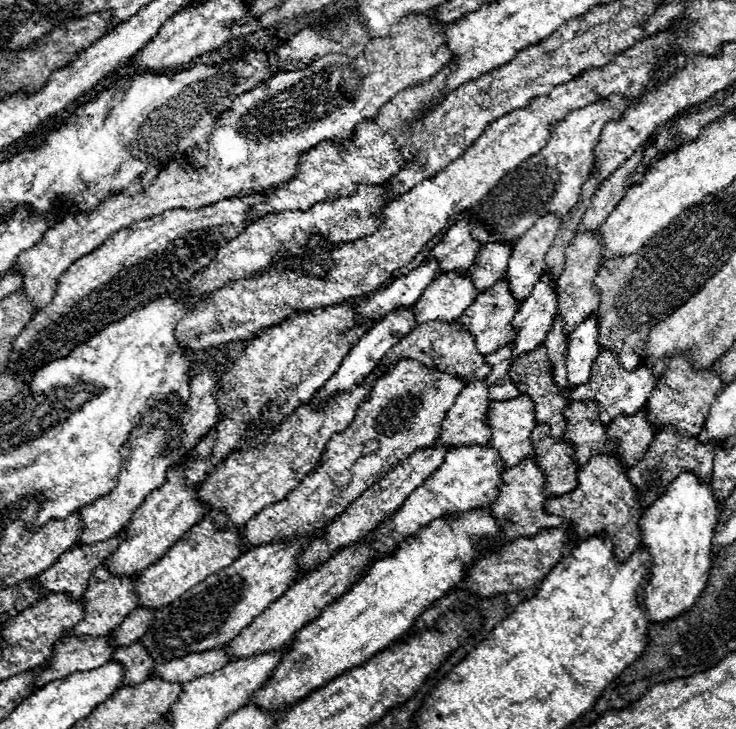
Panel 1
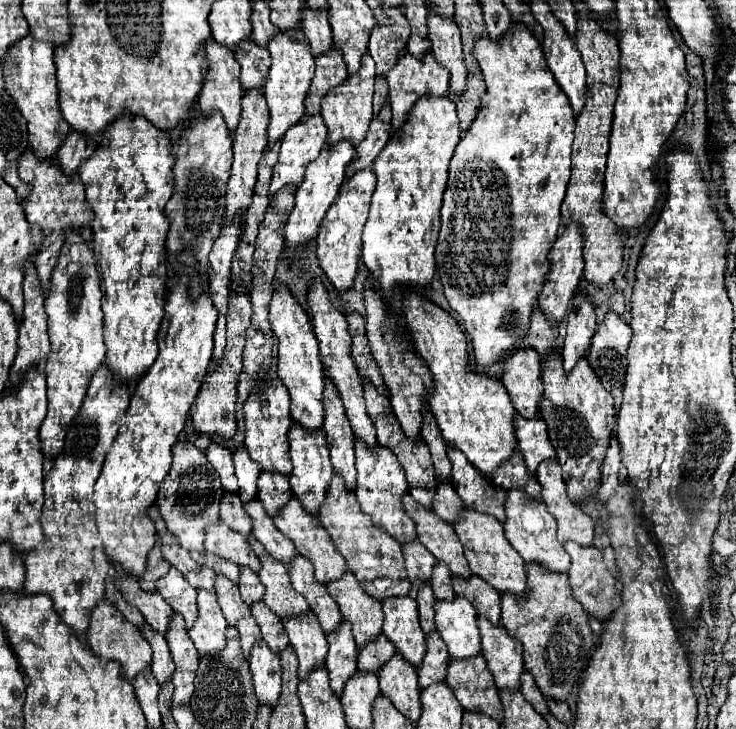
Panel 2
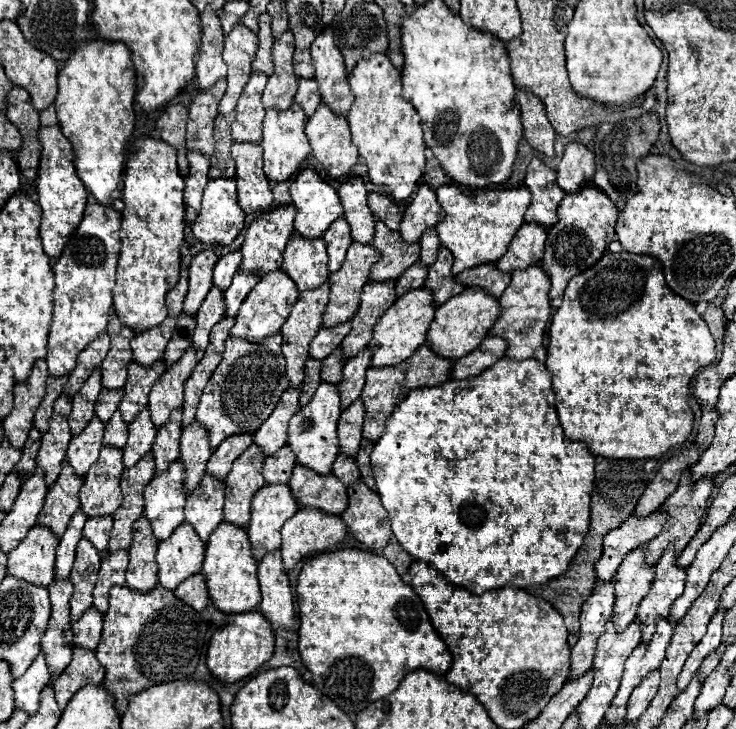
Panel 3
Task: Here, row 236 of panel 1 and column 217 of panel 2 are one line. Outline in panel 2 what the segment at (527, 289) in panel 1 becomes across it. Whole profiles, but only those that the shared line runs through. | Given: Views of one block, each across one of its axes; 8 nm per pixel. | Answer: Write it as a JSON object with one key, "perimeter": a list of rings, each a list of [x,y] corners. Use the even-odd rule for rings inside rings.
{"perimeter":[[[216,522],[204,528],[206,530],[206,540],[204,548],[224,560],[232,560],[240,566],[250,566],[254,572],[262,568],[258,556],[250,550],[250,544],[246,538],[232,528],[228,528],[224,522]]]}

